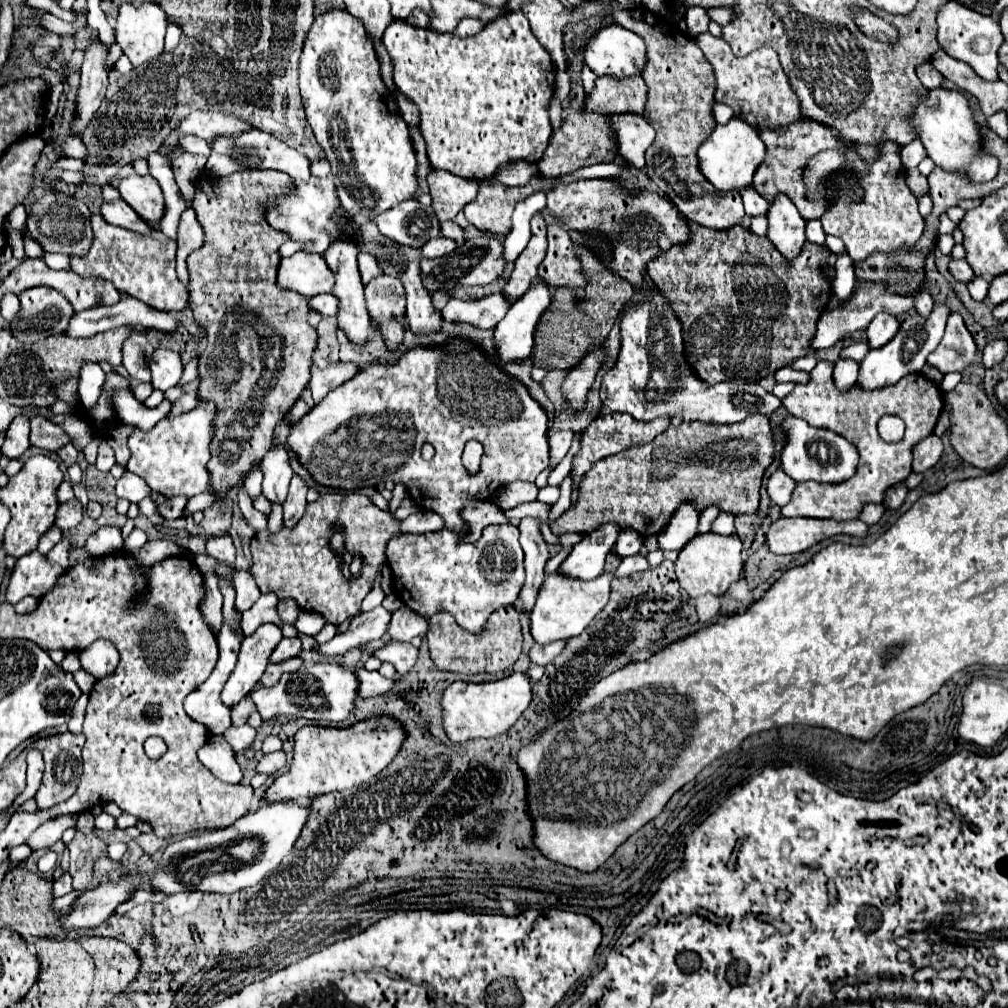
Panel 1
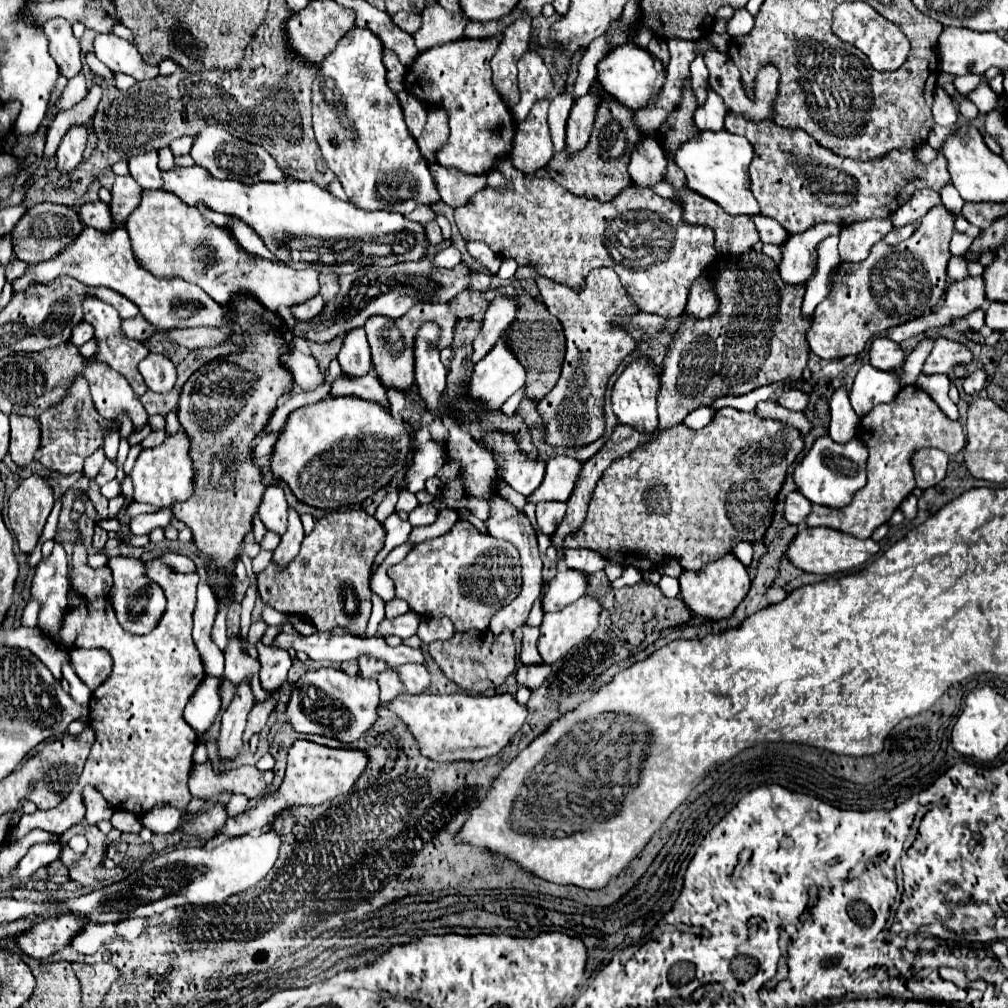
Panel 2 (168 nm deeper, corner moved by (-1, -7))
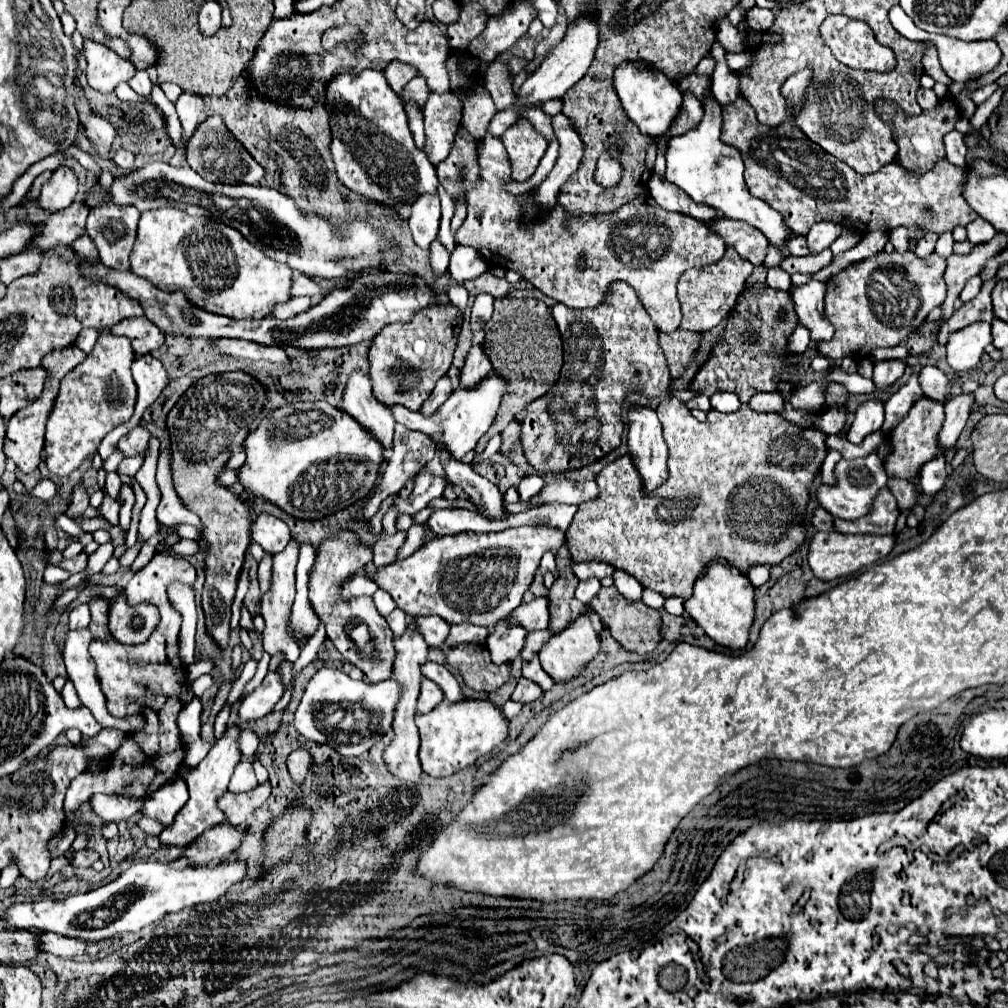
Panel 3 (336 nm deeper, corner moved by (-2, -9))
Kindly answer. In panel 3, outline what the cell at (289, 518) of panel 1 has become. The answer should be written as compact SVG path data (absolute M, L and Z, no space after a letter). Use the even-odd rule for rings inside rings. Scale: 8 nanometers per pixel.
M290 540L290 544L284 548L284 552L278 552L274 556L272 586L262 596L262 604L260 604L260 616L266 622L266 628L262 632L264 650L270 656L284 654L284 660L288 660L288 662L296 662L296 658L300 656L300 644L296 642L296 638L292 636L292 630L290 630L290 608L294 602L294 568L296 568L296 562L298 562L298 544L294 540Z

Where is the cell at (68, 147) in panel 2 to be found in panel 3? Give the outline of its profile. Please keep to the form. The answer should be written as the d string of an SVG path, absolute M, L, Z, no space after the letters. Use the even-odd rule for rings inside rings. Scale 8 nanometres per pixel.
M70 168L54 170L52 178L42 186L38 206L46 212L60 212L74 202L78 180Z

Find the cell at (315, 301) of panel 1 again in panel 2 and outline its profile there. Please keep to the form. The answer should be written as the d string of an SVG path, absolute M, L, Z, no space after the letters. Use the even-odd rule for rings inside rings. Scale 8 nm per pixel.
M317 296L317 298L311 298L311 300L303 302L303 304L299 304L299 306L293 306L291 310L293 310L295 318L311 320L311 318L319 316L319 310L323 310L323 306L325 306L325 300L321 296Z

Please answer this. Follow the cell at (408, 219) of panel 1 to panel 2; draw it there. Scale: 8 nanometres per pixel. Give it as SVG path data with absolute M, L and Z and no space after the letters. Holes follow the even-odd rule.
M201 166L173 168L163 172L163 180L163 190L173 192L189 206L203 202L215 212L239 216L281 262L297 270L313 268L323 274L351 274L369 264L391 266L421 260L427 252L423 224L395 212L365 212L351 202L335 198L315 182L257 182L247 186L233 180L217 180Z

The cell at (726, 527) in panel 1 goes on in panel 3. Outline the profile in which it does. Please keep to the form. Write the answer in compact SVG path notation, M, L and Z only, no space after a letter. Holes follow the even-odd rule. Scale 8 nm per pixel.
M754 566L750 572L748 572L748 580L760 588L762 584L766 584L770 580L770 568L768 566Z

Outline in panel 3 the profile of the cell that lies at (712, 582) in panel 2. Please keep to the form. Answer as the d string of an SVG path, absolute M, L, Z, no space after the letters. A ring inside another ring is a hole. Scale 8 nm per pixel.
M722 562L710 564L704 576L696 580L694 594L684 602L684 608L716 644L734 652L746 648L748 634L754 624L754 586L734 566Z

